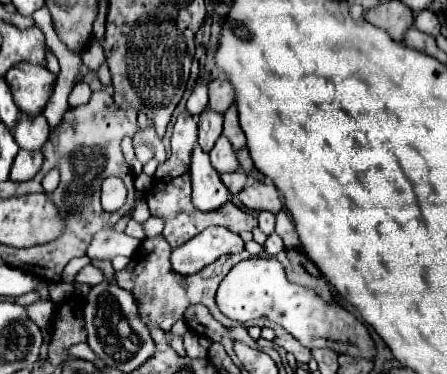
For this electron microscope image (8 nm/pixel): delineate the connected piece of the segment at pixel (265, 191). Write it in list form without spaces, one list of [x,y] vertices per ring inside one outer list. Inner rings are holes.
[[[250,179],[248,185],[238,195],[240,203],[254,211],[270,211],[278,213],[282,209],[282,201],[278,195],[278,189],[272,181],[256,181]]]

